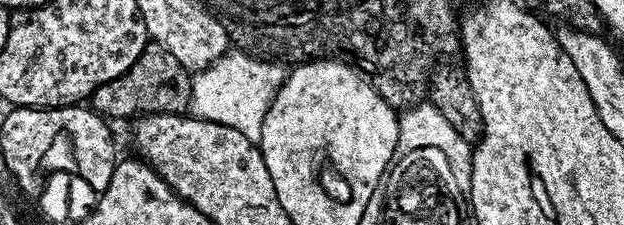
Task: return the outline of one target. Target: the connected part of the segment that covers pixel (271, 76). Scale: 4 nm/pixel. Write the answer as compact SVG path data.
M241 51L227 52L193 78L189 112L205 121L232 127L240 131L244 139L261 142L264 115L268 115L268 107L287 76L287 66L277 60L252 57Z

